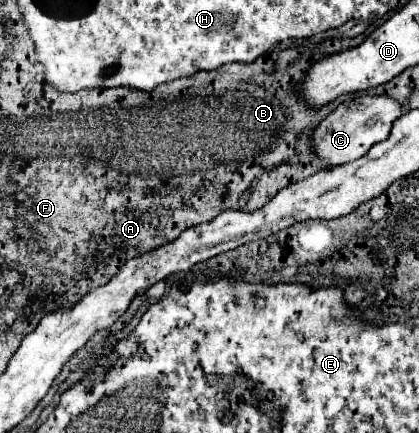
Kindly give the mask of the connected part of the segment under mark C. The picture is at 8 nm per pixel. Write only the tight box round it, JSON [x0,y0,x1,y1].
[310,95,402,167]

